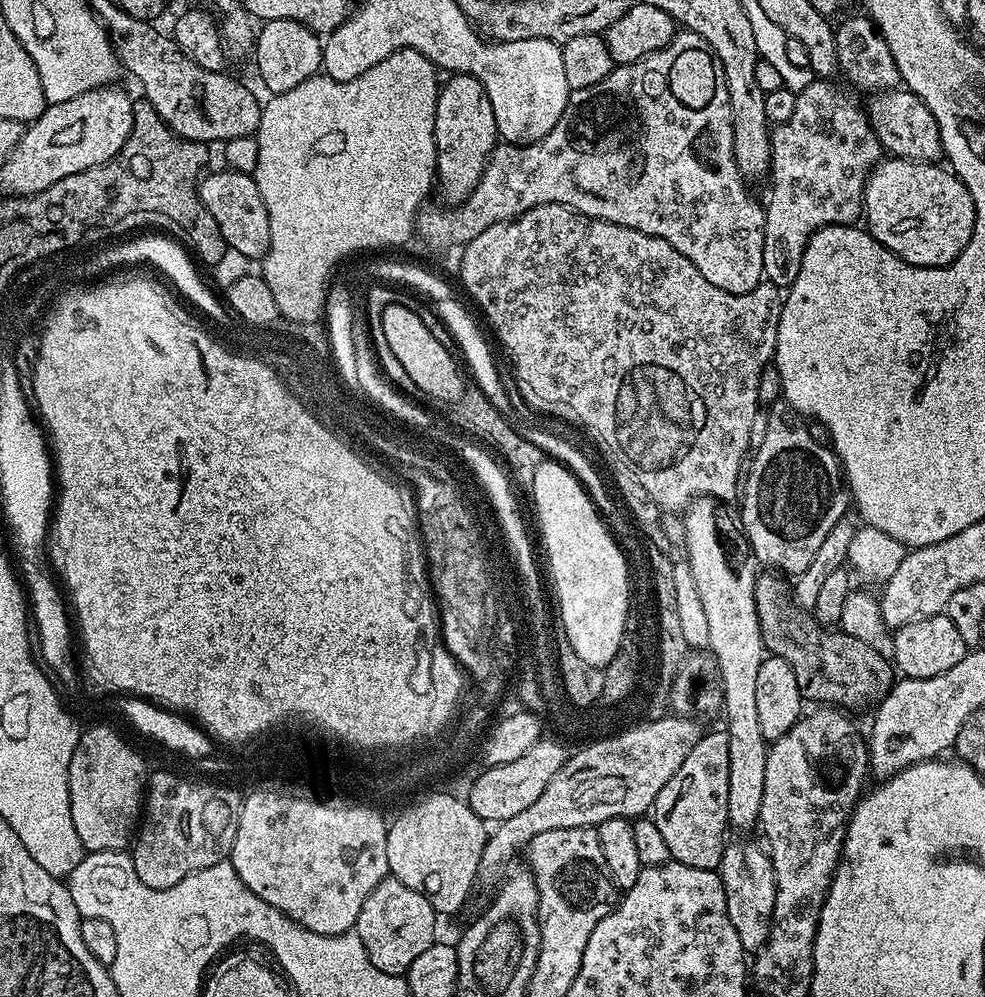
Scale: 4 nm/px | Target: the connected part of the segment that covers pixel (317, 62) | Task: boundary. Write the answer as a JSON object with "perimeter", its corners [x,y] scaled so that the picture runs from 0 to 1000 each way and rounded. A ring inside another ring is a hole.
{"perimeter":[[[269,20],[263,25],[258,36],[258,57],[260,56],[260,72],[264,80],[273,88],[273,93],[298,90],[298,86],[307,86],[307,82],[326,71],[329,59],[327,40],[320,32],[297,20]]]}

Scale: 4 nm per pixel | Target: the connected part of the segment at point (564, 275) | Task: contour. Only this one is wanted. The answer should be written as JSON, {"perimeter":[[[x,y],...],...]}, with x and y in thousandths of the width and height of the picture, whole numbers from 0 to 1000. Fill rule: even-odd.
{"perimeter":[[[547,205],[522,221],[511,221],[502,227],[493,227],[485,239],[470,246],[468,253],[471,254],[467,257],[467,281],[472,291],[483,300],[484,307],[491,312],[492,319],[499,324],[505,339],[512,344],[520,360],[520,369],[524,372],[522,382],[540,413],[542,411],[553,413],[556,417],[565,417],[574,421],[574,426],[587,429],[598,442],[601,440],[605,444],[604,452],[608,456],[623,459],[640,469],[657,486],[662,501],[675,515],[693,515],[708,499],[722,499],[732,504],[748,501],[753,485],[753,470],[764,444],[763,428],[768,425],[768,404],[772,401],[772,376],[779,365],[781,368],[785,364],[788,356],[790,323],[794,319],[796,306],[793,290],[784,284],[773,283],[757,295],[729,291],[729,287],[725,287],[725,283],[717,283],[709,267],[705,267],[701,259],[688,255],[680,243],[652,235],[652,231],[596,217],[574,205]]]}

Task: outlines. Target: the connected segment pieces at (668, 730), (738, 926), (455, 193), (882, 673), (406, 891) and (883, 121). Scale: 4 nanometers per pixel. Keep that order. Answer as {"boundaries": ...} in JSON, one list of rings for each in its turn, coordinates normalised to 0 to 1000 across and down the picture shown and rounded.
{"boundaries":[[[[676,716],[673,718],[668,718],[659,722],[651,723],[650,725],[641,727],[631,733],[623,735],[617,739],[612,739],[610,741],[604,741],[595,747],[592,747],[591,752],[587,753],[583,758],[578,757],[571,768],[571,771],[566,772],[566,775],[562,776],[562,779],[559,780],[557,787],[554,788],[552,793],[550,794],[549,799],[545,801],[541,805],[541,807],[534,809],[533,812],[530,812],[527,816],[522,816],[522,819],[512,821],[507,823],[503,830],[504,832],[499,836],[499,834],[494,838],[492,842],[489,859],[486,861],[486,873],[484,875],[484,884],[488,890],[491,889],[499,889],[503,890],[512,879],[510,877],[510,869],[518,864],[524,857],[526,853],[531,854],[535,847],[541,843],[543,839],[548,836],[553,836],[556,832],[566,832],[566,831],[587,831],[587,830],[600,830],[605,829],[611,824],[615,823],[618,820],[623,819],[631,819],[634,821],[645,821],[653,819],[662,809],[662,806],[665,804],[668,793],[672,792],[673,788],[676,788],[676,785],[688,774],[688,769],[692,768],[692,764],[696,762],[697,756],[701,752],[704,751],[704,748],[709,745],[711,739],[714,737],[714,731],[710,730],[710,728],[703,722],[704,719],[694,717],[694,716]]],[[[747,843],[744,847],[742,844],[736,850],[729,872],[731,884],[737,893],[737,917],[741,917],[741,925],[745,929],[745,933],[749,933],[749,945],[753,945],[755,954],[759,957],[771,955],[782,941],[786,901],[788,900],[788,878],[784,872],[784,861],[773,848],[772,851],[759,843]]],[[[465,72],[454,77],[455,81],[447,84],[447,92],[443,95],[443,113],[441,114],[441,146],[443,147],[443,180],[445,193],[452,197],[456,206],[462,207],[472,201],[485,187],[489,171],[493,166],[495,156],[506,143],[506,133],[502,122],[502,106],[497,106],[497,98],[485,78],[472,72]]],[[[769,577],[765,592],[772,635],[777,651],[783,657],[794,660],[794,664],[806,672],[813,699],[817,703],[825,702],[828,708],[848,708],[854,712],[884,711],[892,706],[908,685],[908,670],[904,662],[887,648],[871,643],[863,636],[854,632],[842,632],[823,613],[801,608],[788,614],[788,606],[796,602],[797,583],[791,577],[780,577],[784,578]]],[[[391,881],[376,893],[376,901],[368,905],[368,917],[363,917],[359,934],[368,941],[368,949],[372,949],[372,957],[384,973],[397,979],[410,979],[416,965],[444,946],[443,923],[445,916],[424,893],[416,893],[407,883]]],[[[911,86],[905,90],[893,90],[879,103],[879,111],[887,134],[893,140],[893,147],[898,153],[916,160],[933,160],[935,162],[950,162],[958,156],[958,147],[954,141],[952,122],[948,122],[948,114],[934,101],[927,92],[917,86]]]]}

